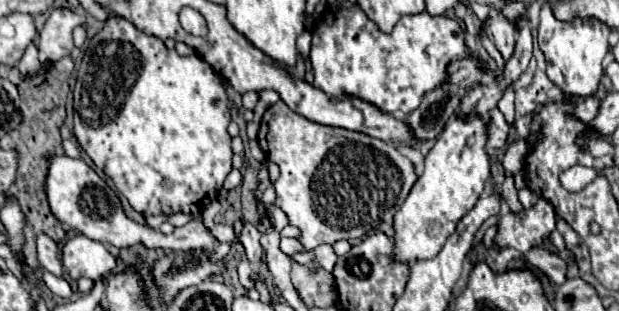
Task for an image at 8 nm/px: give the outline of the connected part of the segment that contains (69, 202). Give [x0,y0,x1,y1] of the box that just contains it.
[46,155,219,251]

